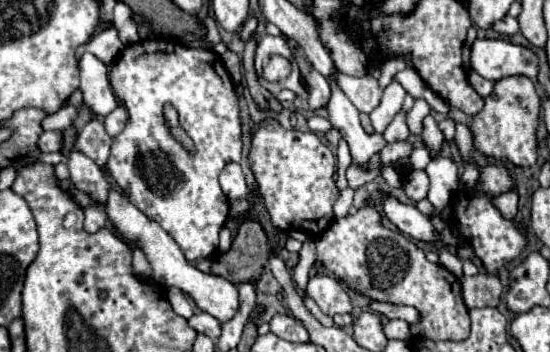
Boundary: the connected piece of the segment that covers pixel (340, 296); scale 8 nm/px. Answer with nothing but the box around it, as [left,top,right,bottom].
[307,275,351,317]

